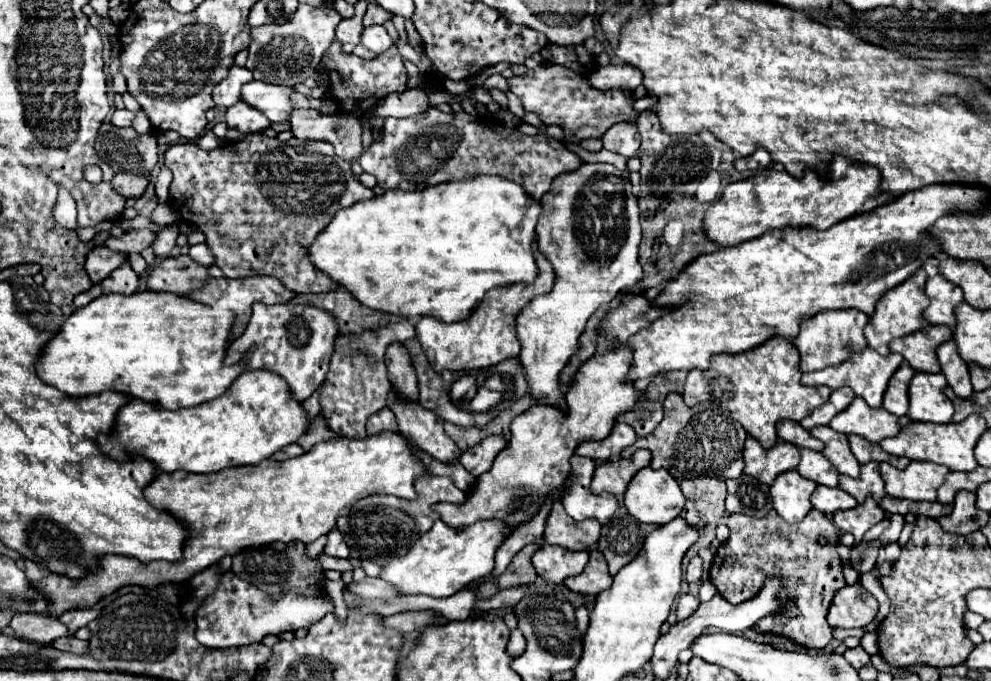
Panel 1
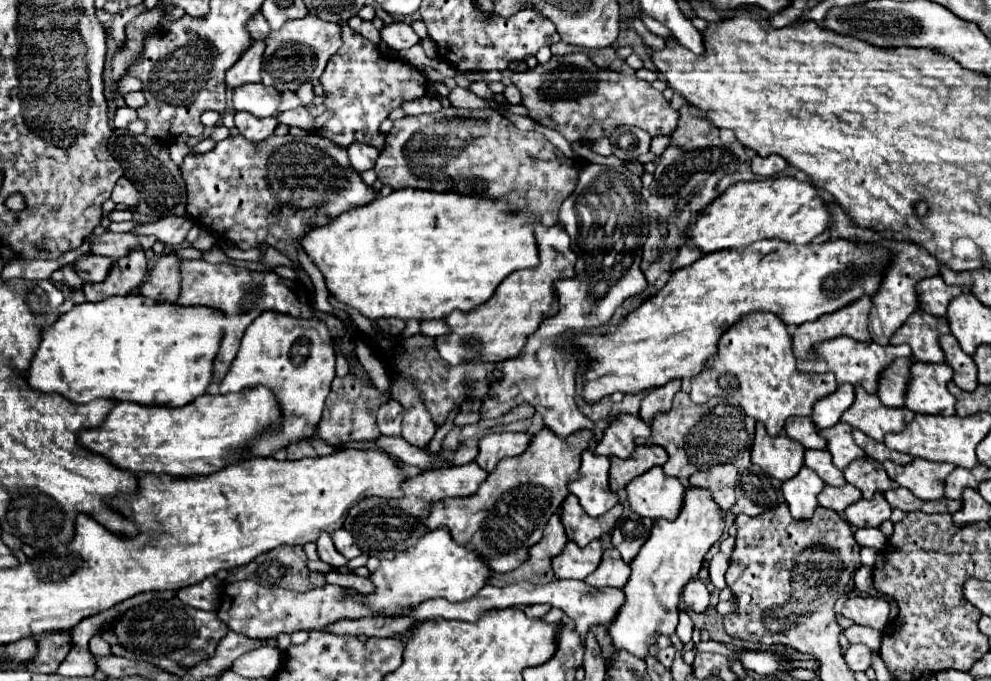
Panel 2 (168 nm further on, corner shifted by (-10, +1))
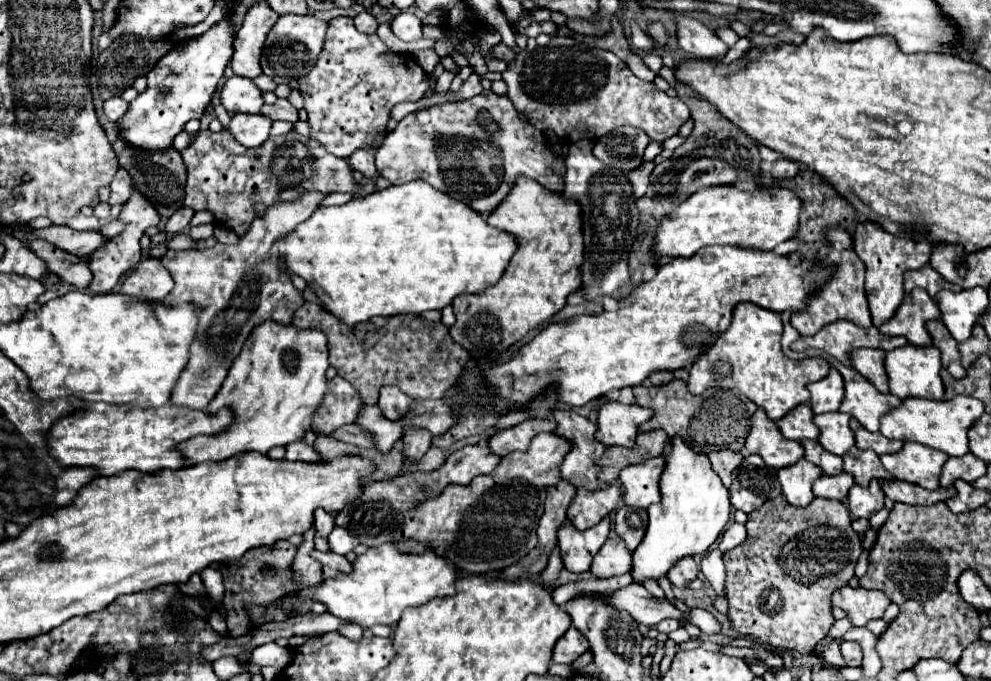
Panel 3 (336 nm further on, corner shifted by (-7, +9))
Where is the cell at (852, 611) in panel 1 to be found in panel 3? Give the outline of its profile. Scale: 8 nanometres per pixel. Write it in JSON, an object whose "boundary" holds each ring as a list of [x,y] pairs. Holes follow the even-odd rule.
{"boundary":[[[845,586],[833,594],[833,604],[843,608],[855,626],[865,626],[871,618],[881,618],[889,602],[885,592],[865,588]]]}

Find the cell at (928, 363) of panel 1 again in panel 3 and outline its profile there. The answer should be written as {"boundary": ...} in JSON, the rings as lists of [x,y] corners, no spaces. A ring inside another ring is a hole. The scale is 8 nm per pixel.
{"boundary":[[[913,290],[903,298],[895,316],[879,326],[879,330],[887,336],[905,336],[915,346],[931,346],[933,340],[927,332],[927,322],[939,316],[937,302],[925,290]]]}

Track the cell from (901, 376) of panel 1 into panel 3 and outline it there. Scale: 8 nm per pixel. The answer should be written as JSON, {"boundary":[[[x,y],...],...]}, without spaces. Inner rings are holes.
{"boundary":[[[857,350],[857,354],[853,354],[853,366],[881,394],[889,394],[887,370],[885,370],[885,350]]]}

